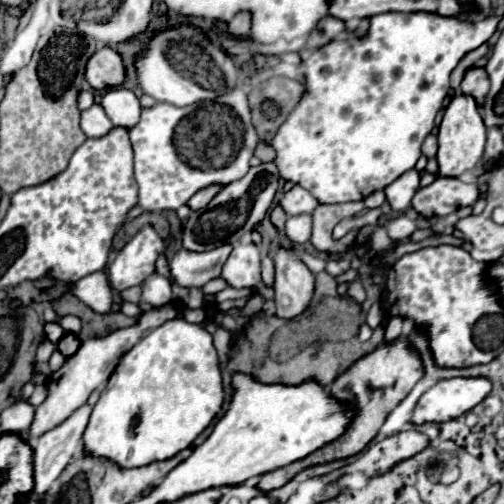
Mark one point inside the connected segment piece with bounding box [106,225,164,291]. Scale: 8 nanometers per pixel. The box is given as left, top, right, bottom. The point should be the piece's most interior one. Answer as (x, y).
(134, 264)

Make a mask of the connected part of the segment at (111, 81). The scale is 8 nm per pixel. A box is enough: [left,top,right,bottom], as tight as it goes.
[86,47,126,91]

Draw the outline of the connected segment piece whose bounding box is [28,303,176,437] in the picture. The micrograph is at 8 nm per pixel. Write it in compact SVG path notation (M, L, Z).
M172 303L160 307L160 309L152 309L152 311L146 311L138 317L138 323L134 327L128 327L128 329L118 329L118 331L112 331L104 337L96 337L96 339L88 339L80 345L80 349L76 351L76 355L68 357L66 363L48 377L46 381L46 389L48 389L48 397L44 403L40 403L36 409L34 409L34 419L32 419L32 425L28 429L28 435L30 437L40 437L44 435L46 431L58 427L62 421L66 421L80 405L84 405L90 397L90 393L100 387L100 385L106 385L108 377L112 375L112 371L116 369L116 365L120 363L122 355L126 351L130 351L140 339L142 339L142 333L146 329L154 329L154 327L160 327L162 323L170 321L176 317L176 307Z

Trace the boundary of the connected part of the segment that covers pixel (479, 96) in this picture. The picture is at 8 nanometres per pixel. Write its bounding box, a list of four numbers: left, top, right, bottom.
[460,67,490,107]

